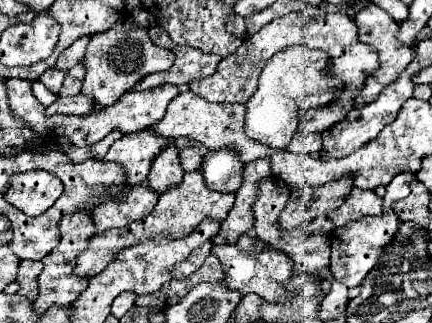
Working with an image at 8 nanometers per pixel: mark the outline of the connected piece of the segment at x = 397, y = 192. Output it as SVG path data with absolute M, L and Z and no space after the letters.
M403 172L401 176L395 176L393 182L389 184L387 188L387 194L385 194L385 202L397 202L405 196L409 196L409 184L415 176L411 172Z

